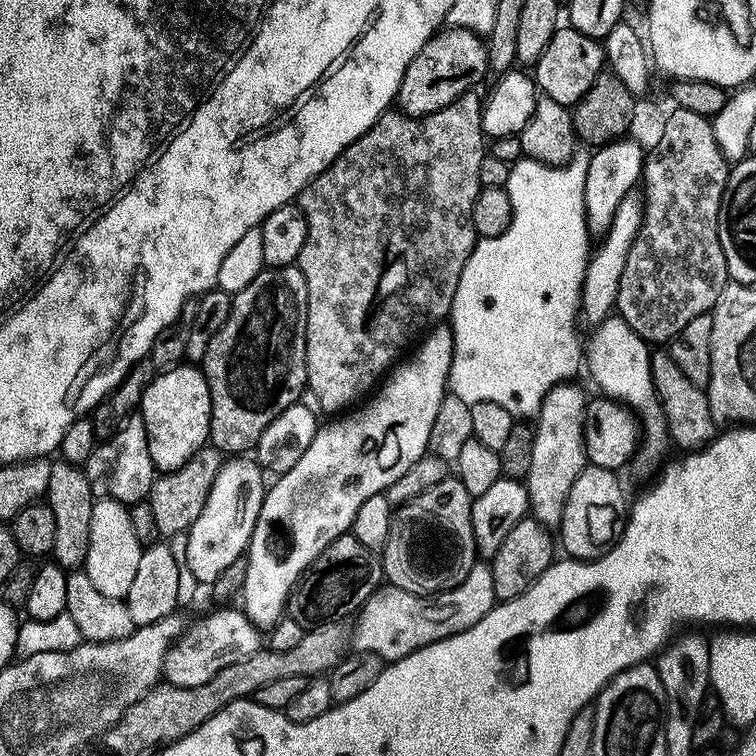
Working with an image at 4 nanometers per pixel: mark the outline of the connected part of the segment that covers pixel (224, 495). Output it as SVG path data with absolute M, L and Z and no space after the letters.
M228 458L221 463L214 478L214 486L210 486L206 506L202 506L202 514L194 518L187 530L189 542L186 544L183 563L200 586L211 586L218 574L226 570L226 566L247 553L248 543L252 540L254 526L258 522L258 514L264 501L264 478L265 473L255 459Z

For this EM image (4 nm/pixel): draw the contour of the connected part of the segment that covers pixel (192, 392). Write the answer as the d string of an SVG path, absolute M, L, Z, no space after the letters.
M188 362L181 363L168 372L160 372L145 386L144 393L140 396L138 414L146 426L150 462L154 462L157 473L178 470L186 466L190 458L194 458L197 450L209 443L212 403L208 379L199 367Z

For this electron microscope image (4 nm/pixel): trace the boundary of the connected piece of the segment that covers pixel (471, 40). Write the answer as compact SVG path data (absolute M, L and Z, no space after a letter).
M445 27L429 38L426 46L414 54L406 74L402 74L402 86L395 103L406 116L429 116L454 102L463 92L471 92L483 76L489 75L488 46L479 32L465 28Z

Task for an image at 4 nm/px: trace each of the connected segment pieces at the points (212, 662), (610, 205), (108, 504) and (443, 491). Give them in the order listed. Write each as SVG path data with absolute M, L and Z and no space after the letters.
M222 606L218 612L212 612L205 620L189 627L184 635L168 649L164 659L163 679L179 688L202 686L202 682L210 682L214 674L223 667L236 663L245 656L262 648L261 629L253 624L246 613L239 607Z
M621 138L610 141L597 147L588 156L588 169L586 170L586 182L584 183L584 217L588 223L589 233L593 237L603 237L612 225L612 218L618 206L623 202L642 180L644 171L645 149L640 149L636 140Z
M97 499L90 519L90 544L86 558L82 562L82 571L94 582L94 586L106 598L124 600L130 594L130 586L138 571L138 558L142 546L138 534L134 534L134 525L130 523L129 505L116 500Z
M450 474L438 486L430 486L426 494L399 505L392 513L390 534L382 549L384 580L419 596L434 596L466 582L466 574L478 562L472 502L466 486Z

